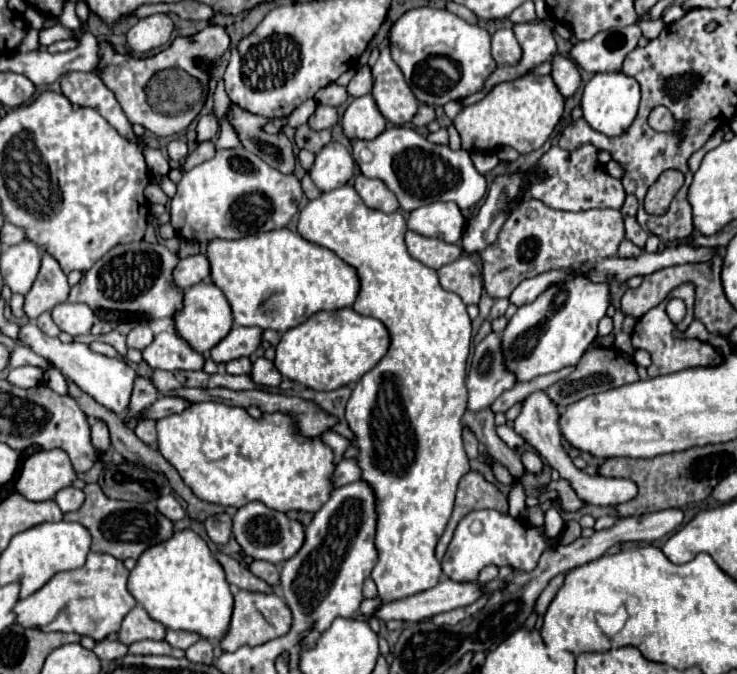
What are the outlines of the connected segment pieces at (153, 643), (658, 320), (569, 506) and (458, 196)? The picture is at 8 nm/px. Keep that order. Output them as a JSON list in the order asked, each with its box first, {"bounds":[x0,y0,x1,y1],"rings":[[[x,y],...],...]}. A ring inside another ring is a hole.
[{"bounds":[129,640,185,658],"rings":[[[139,640],[129,646],[131,654],[165,654],[173,658],[183,658],[185,652],[179,648],[169,646],[165,640]]]},{"bounds":[631,284,721,376],"rings":[[[681,284],[679,288],[675,288],[659,306],[651,308],[645,316],[641,316],[635,324],[635,330],[631,334],[633,338],[633,346],[635,348],[643,348],[651,354],[651,366],[649,366],[649,376],[661,376],[661,374],[673,374],[673,372],[679,372],[679,370],[685,370],[685,368],[697,368],[697,366],[713,366],[713,364],[719,364],[721,362],[721,354],[709,346],[707,342],[699,342],[699,340],[677,340],[673,336],[675,330],[685,330],[691,320],[693,320],[693,302],[695,302],[695,292],[693,292],[693,284]],[[671,298],[681,298],[687,306],[687,314],[683,318],[683,322],[679,324],[673,324],[665,312],[665,306]]]},{"bounds":[549,480,585,512],"rings":[[[567,480],[551,482],[549,488],[559,492],[559,506],[561,506],[561,510],[565,510],[565,512],[577,512],[577,510],[581,510],[585,506],[585,502],[577,496],[577,492],[573,492],[573,488],[569,488]]]},{"bounds":[353,126,487,212],"rings":[[[393,126],[375,140],[353,140],[353,156],[367,178],[383,180],[397,196],[403,212],[413,212],[433,202],[455,202],[461,210],[475,206],[487,192],[487,180],[471,162],[469,152],[433,144],[413,128]]]}]

